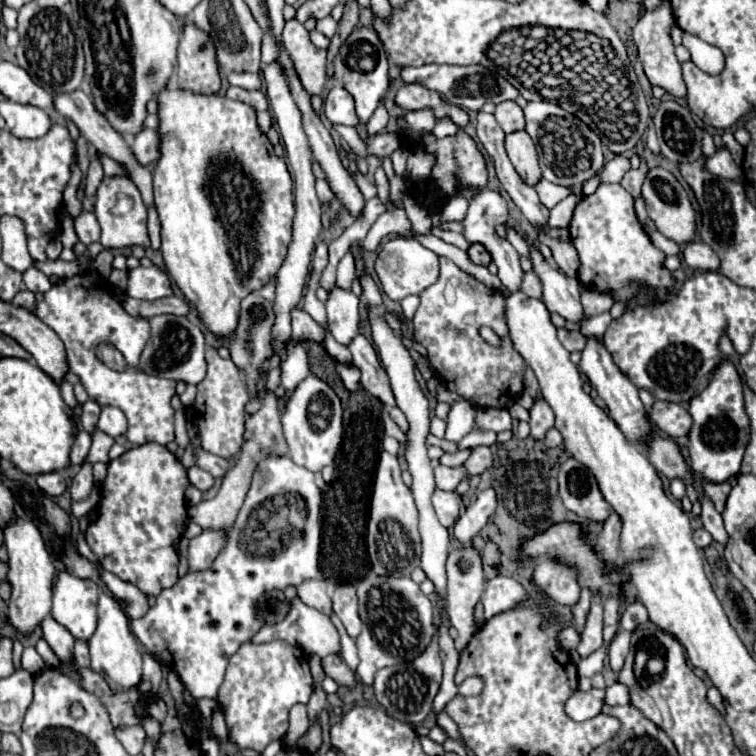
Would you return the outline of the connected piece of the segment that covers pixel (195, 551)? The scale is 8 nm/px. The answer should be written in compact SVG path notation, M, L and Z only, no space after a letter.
M203 530L189 542L189 572L207 570L223 548L223 534L213 530Z

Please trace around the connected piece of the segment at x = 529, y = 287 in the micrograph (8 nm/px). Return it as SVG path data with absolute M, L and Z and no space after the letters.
M525 272L521 282L521 292L525 292L531 298L541 298L541 282L537 280L537 276L533 276L533 272Z

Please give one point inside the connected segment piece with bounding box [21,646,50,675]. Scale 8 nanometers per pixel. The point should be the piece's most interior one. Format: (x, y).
(32, 662)

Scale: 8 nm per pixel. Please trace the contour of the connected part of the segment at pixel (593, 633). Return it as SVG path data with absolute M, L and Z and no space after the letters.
M593 594L591 596L591 610L589 610L589 616L587 616L587 624L585 624L585 630L581 634L581 642L577 646L577 652L581 654L581 658L589 656L591 652L595 652L603 644L603 636L601 636L603 622L601 620L603 620L601 596Z

